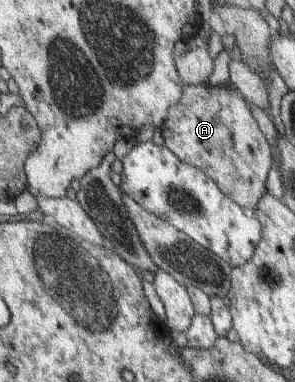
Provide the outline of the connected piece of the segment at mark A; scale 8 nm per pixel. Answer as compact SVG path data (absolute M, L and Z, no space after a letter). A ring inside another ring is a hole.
M227 84L222 87L184 87L182 97L178 103L172 105L163 124L160 126L164 146L171 150L180 162L187 163L203 171L211 178L220 190L226 182L232 182L232 194L230 198L236 204L256 210L258 202L264 196L264 182L270 168L270 148L262 132L258 130L252 114L248 112L246 100L236 88L232 89Z

